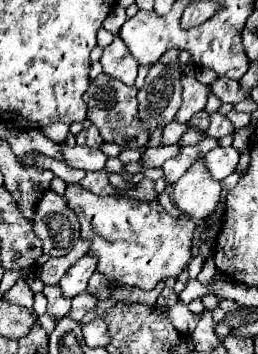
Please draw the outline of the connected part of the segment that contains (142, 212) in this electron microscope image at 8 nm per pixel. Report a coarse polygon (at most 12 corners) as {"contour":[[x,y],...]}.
{"contour":[[67,186],[97,272],[153,290],[189,264],[195,224]]}

